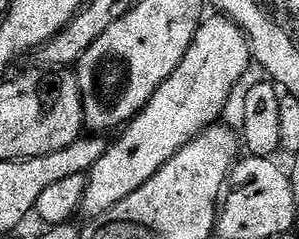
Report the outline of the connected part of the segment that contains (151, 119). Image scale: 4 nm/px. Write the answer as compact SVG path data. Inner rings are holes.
M207 17L200 23L181 65L173 69L173 73L153 93L153 97L143 106L143 110L122 128L119 140L110 148L104 150L99 160L92 165L87 175L87 188L81 208L82 214L88 220L99 219L109 209L113 209L129 193L137 193L145 181L149 181L158 173L168 161L179 152L182 147L189 145L189 141L196 139L207 127L216 126L231 99L231 90L243 79L243 74L253 67L251 50L247 44L247 37L242 29L226 17Z

